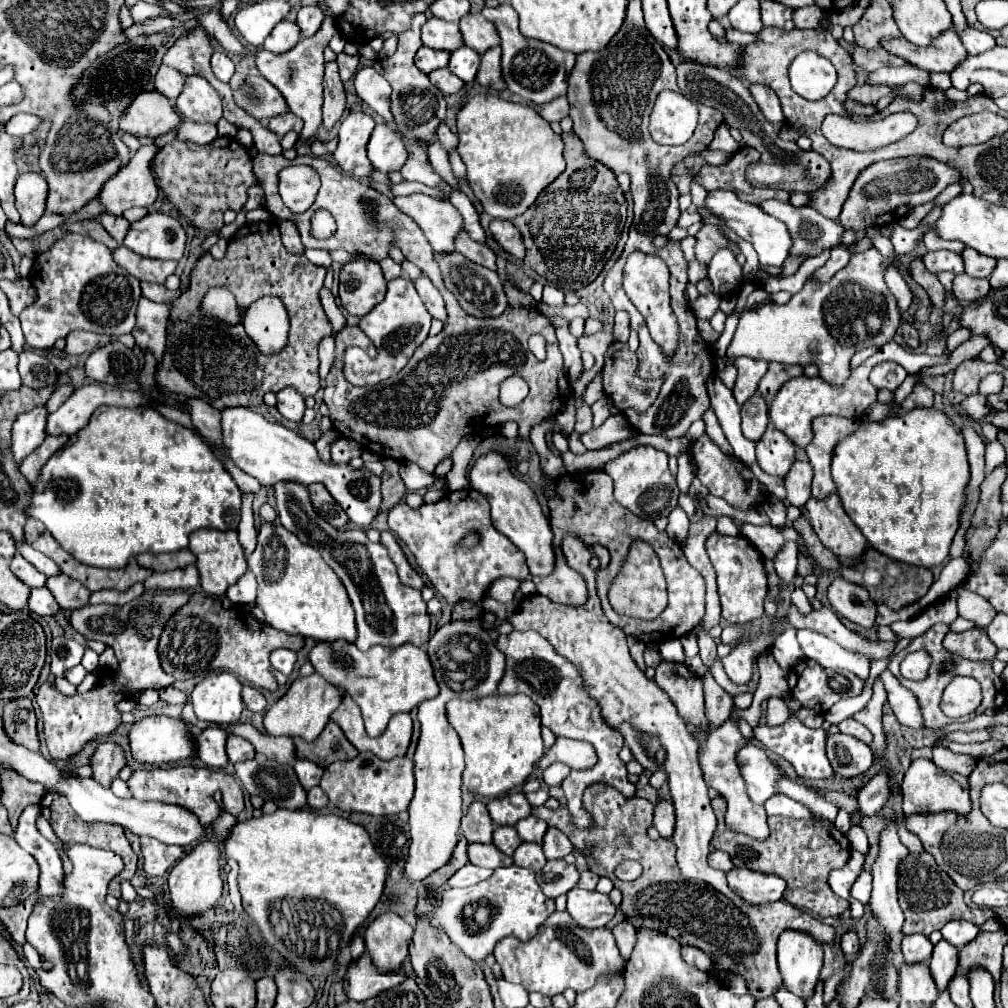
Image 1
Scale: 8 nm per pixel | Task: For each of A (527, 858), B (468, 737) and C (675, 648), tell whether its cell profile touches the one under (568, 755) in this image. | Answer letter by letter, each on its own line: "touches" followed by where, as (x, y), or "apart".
A: apart
B: touches (540, 757)
C: apart

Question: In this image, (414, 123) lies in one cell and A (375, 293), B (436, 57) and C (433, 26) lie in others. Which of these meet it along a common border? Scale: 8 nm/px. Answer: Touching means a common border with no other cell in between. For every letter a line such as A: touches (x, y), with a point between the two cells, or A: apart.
A: apart
B: touches (416, 65)
C: touches (420, 30)

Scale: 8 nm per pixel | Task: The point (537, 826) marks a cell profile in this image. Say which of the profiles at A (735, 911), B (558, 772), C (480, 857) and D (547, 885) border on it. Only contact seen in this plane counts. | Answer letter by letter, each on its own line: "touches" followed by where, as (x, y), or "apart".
A: touches (541, 819)
B: apart
C: apart
D: apart

